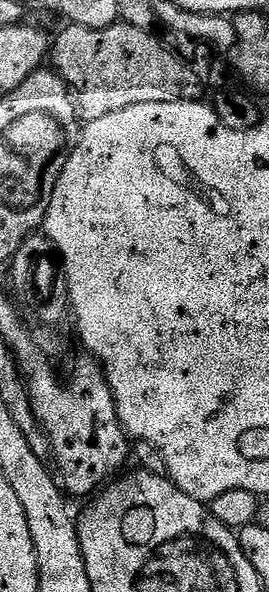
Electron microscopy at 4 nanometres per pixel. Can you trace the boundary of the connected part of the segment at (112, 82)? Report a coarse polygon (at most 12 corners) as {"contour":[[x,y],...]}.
{"contour":[[72,25],[49,62],[80,119],[204,97],[152,31]]}

